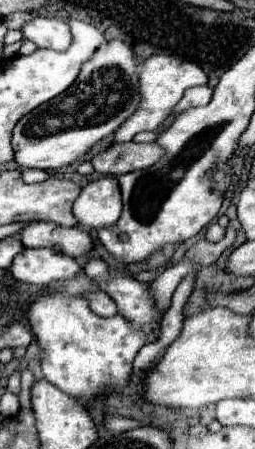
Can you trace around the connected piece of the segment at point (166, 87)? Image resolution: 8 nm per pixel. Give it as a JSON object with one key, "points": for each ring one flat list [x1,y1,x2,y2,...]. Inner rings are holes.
{"points":[[155,54,155,56,149,56,149,58,145,60,143,72,139,74,139,84,141,84,141,106,139,106,137,112,115,132,113,144,129,142,137,132,155,130,155,128,167,118,167,114,175,108,175,104,181,100,181,96,185,94,187,88,207,84,207,74,205,74,197,64,193,64,193,62,179,60,179,58,175,58,175,56,169,56,169,54]]}

